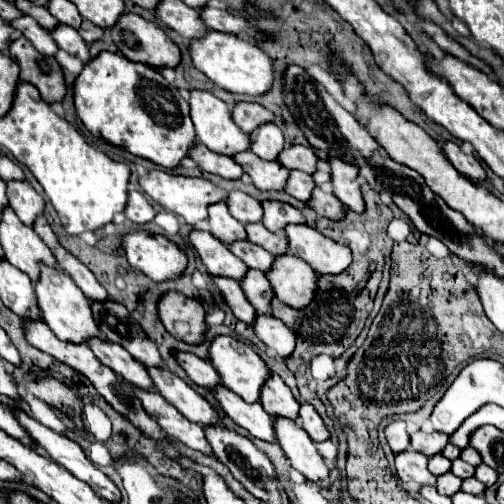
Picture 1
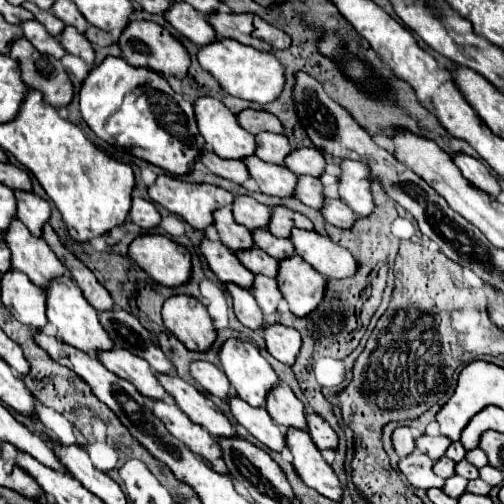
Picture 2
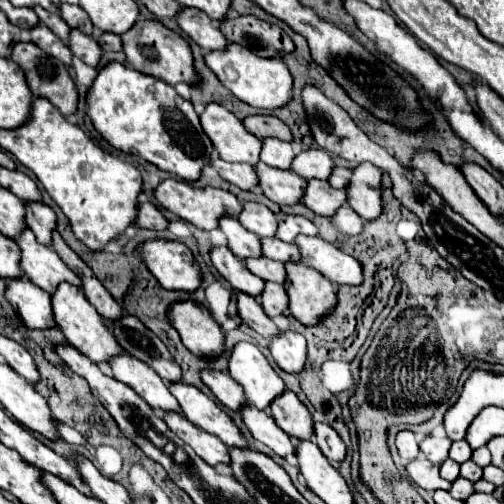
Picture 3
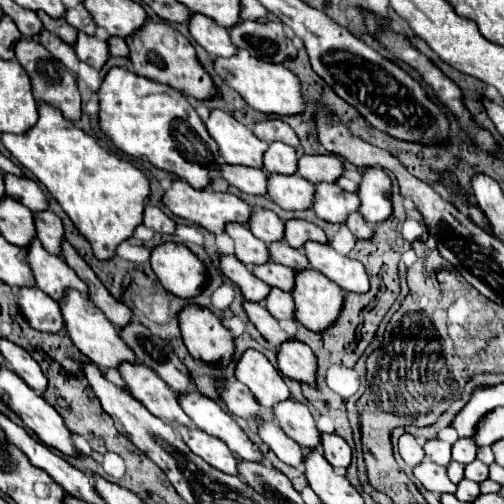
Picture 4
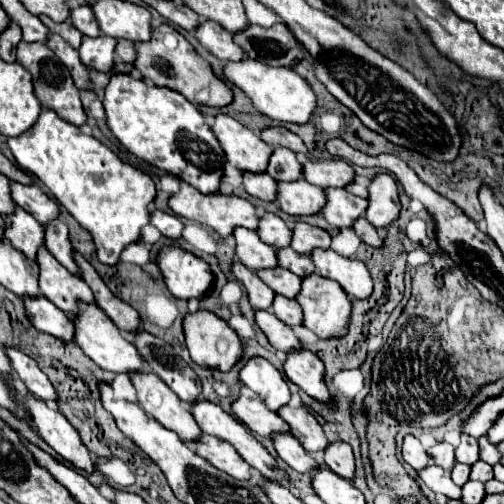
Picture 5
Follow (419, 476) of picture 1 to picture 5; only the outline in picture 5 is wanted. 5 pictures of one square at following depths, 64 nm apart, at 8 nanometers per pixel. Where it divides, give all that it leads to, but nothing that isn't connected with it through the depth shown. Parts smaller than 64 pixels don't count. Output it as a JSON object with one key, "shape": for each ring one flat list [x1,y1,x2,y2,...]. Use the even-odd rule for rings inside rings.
{"shape":[[428,466,428,468,420,470,418,474,426,482,426,486,430,490,434,490,436,494,444,494,448,498,460,498,462,496,462,488,452,482,450,472,444,470,444,468,440,468,440,466]]}

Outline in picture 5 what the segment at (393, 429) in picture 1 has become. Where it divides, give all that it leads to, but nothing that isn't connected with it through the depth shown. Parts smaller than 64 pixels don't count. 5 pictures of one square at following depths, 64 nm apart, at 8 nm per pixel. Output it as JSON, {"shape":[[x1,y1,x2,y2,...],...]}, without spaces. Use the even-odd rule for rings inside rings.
{"shape":[[410,434,404,438,402,454,404,454,404,460,406,460,414,470,422,470,422,468,428,466,430,456,426,454,424,446,420,444,420,440,414,438,414,436,410,436]]}

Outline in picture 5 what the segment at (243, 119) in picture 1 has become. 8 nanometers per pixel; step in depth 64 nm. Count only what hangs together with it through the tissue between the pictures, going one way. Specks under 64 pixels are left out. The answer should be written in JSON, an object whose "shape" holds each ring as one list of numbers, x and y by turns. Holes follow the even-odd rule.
{"shape":[[268,128,268,130,262,130,260,132,260,138,266,142,266,144,270,144,270,146,284,146,284,148,288,148,288,150,292,150,292,152,304,152,308,158,312,158,310,154,308,154,308,150,306,150,306,146,304,146,304,142,296,136,296,134,292,134,292,132,288,132,286,128]]}

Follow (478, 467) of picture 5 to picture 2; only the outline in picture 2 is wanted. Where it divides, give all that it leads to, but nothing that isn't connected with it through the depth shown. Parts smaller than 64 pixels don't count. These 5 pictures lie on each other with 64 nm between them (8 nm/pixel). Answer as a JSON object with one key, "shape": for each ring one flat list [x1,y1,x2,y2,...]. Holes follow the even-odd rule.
{"shape":[[460,460,460,462,456,464,456,474,458,474,458,476,464,476,464,478,468,478,468,480,478,478,478,470,476,470,468,460]]}

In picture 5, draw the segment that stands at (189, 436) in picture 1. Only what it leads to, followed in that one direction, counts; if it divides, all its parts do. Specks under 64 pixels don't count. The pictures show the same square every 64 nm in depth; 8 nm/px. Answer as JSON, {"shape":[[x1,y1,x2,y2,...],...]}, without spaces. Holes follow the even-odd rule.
{"shape":[[204,434,200,440,190,444,190,448,198,456,202,456,210,464,214,464,218,470,230,474,236,480,250,480,252,478,250,464,244,462,244,458,236,452,236,448,232,448,226,440]]}

